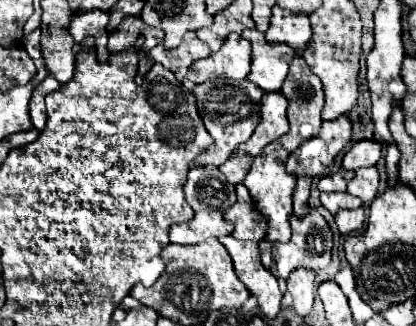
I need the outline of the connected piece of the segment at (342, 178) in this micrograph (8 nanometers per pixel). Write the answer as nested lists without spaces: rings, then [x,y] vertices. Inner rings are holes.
[[[338,170],[334,174],[322,176],[318,180],[318,190],[320,192],[344,192],[346,190],[346,184],[352,178],[354,178],[354,172],[352,170]]]

